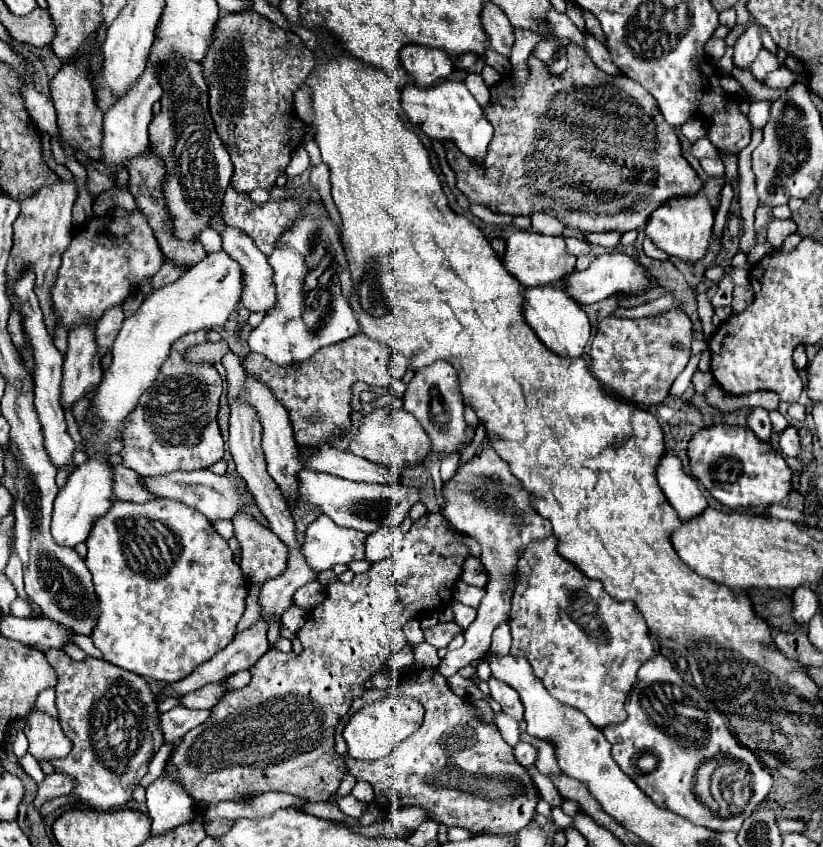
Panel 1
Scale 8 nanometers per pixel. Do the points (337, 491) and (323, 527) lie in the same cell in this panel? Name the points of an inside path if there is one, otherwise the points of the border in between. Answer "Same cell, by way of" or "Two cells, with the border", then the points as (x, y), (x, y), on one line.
Two cells, with the border (323, 514), (331, 517), (331, 519), (333, 519), (333, 521), (337, 525), (340, 525), (341, 527), (358, 529), (358, 532), (366, 533), (366, 535)

